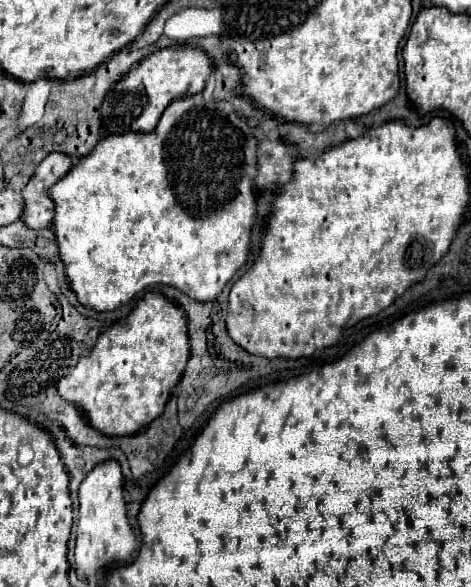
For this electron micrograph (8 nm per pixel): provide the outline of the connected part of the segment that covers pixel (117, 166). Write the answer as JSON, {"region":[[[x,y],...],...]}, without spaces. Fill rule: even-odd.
{"region":[[[196,93],[192,97],[180,97],[172,101],[164,115],[158,121],[158,127],[152,133],[122,133],[122,135],[108,135],[104,137],[94,153],[86,155],[78,165],[70,169],[70,173],[54,185],[52,199],[56,203],[56,217],[54,217],[54,233],[58,239],[60,247],[60,257],[66,265],[66,277],[70,281],[70,287],[76,291],[80,303],[96,309],[96,311],[112,311],[128,303],[136,293],[142,289],[150,287],[152,283],[164,283],[164,285],[174,285],[188,297],[196,301],[214,301],[224,285],[246,265],[250,257],[250,235],[252,235],[252,225],[258,217],[258,195],[256,195],[256,175],[258,175],[258,145],[260,141],[254,137],[254,125],[240,115],[238,111],[230,109],[226,103],[218,101],[208,101],[202,97],[202,93]]]}

